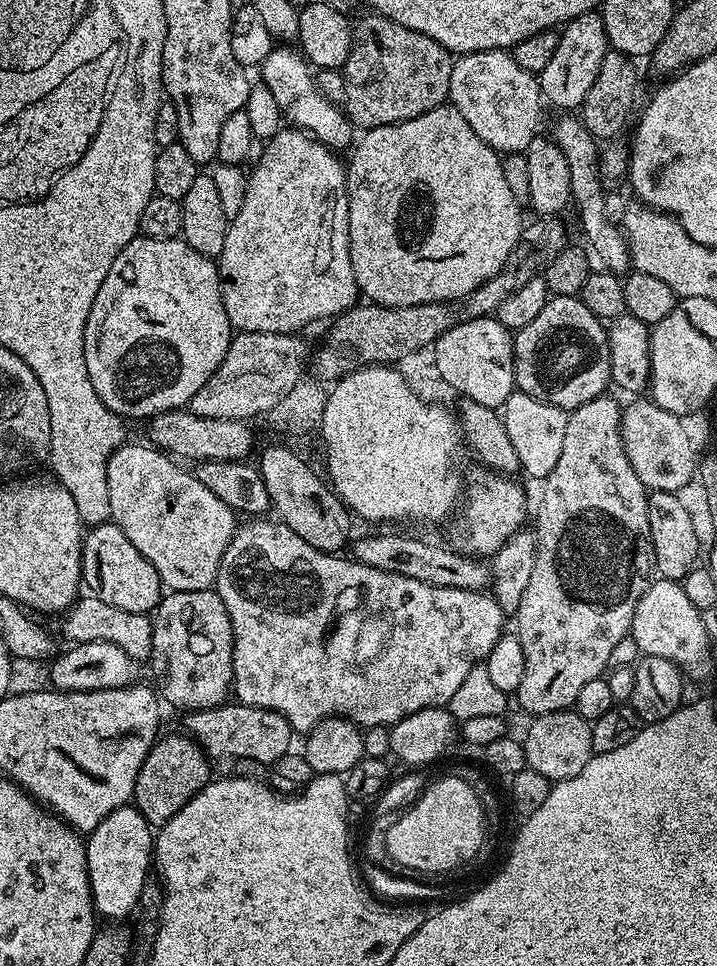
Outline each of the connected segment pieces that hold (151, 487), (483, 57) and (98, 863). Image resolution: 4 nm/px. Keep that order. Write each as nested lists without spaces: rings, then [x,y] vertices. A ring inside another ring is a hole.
[[[125,442],[108,460],[106,490],[110,498],[111,523],[117,524],[122,534],[126,534],[126,538],[130,538],[130,542],[134,542],[136,549],[154,566],[154,570],[158,570],[161,585],[165,589],[174,592],[209,590],[216,583],[224,552],[238,527],[237,517],[226,506],[226,502],[210,494],[210,490],[206,490],[206,486],[202,486],[202,482],[198,482],[189,469],[187,472],[179,468],[184,466],[173,457],[155,446],[144,444]]]
[[[505,49],[469,52],[454,61],[448,91],[451,105],[462,114],[471,129],[492,149],[501,154],[522,154],[539,135],[543,97],[539,79],[522,70]]]
[[[134,806],[114,810],[86,836],[92,906],[101,917],[124,918],[140,903],[143,879],[154,864],[154,829]]]

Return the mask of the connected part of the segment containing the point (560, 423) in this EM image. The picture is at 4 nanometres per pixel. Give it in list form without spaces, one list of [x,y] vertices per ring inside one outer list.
[[[513,390],[498,413],[518,456],[519,471],[533,476],[537,482],[543,481],[550,474],[550,470],[554,470],[558,458],[562,458],[562,442],[566,438],[568,412],[525,392]]]

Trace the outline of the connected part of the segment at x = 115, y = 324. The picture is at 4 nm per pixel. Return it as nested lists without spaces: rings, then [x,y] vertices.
[[[137,234],[122,254],[114,258],[114,266],[110,266],[110,274],[102,278],[94,306],[90,306],[84,331],[86,374],[90,374],[98,398],[102,398],[109,410],[121,418],[133,416],[143,421],[187,406],[190,398],[210,382],[214,370],[222,366],[233,335],[234,329],[230,318],[226,318],[226,306],[222,302],[217,261],[198,254],[183,238],[163,240]]]

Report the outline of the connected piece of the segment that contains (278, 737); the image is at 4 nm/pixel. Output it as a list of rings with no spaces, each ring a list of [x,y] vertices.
[[[225,702],[217,708],[197,709],[189,716],[191,716],[188,722],[189,733],[213,759],[216,757],[232,760],[248,757],[270,766],[282,754],[291,751],[293,745],[291,742],[294,730],[289,726],[288,719],[268,708]]]

